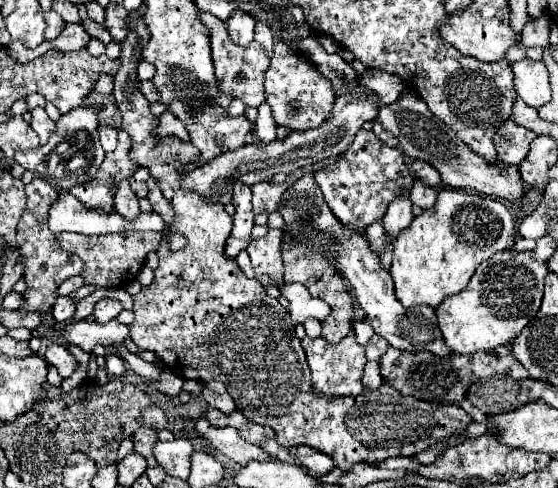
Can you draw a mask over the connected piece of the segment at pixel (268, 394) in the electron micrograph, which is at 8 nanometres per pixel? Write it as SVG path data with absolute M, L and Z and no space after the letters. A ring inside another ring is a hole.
M132 27L122 41L120 69L114 77L114 99L122 111L122 129L132 137L132 161L140 167L150 169L152 177L158 177L164 197L174 207L174 221L168 225L170 233L186 237L186 247L170 251L168 239L164 237L158 247L160 265L154 269L154 281L142 287L134 295L134 323L130 325L130 337L140 349L154 351L176 375L194 381L222 381L232 395L238 411L250 421L268 425L276 431L276 439L282 447L308 445L330 455L336 467L350 471L360 461L384 461L388 457L412 457L430 445L444 443L454 447L468 439L466 429L474 423L472 417L458 403L428 403L398 393L392 385L384 383L378 389L364 389L356 397L334 397L318 393L312 387L310 370L300 341L294 335L294 321L286 307L278 299L266 295L264 287L255 278L249 279L242 273L238 263L224 253L226 239L232 231L232 217L224 211L224 205L206 203L200 195L180 191L180 175L194 169L194 145L180 141L178 137L156 139L152 129L158 125L158 117L150 113L150 103L142 95L136 83L136 69L140 63L140 37Z

